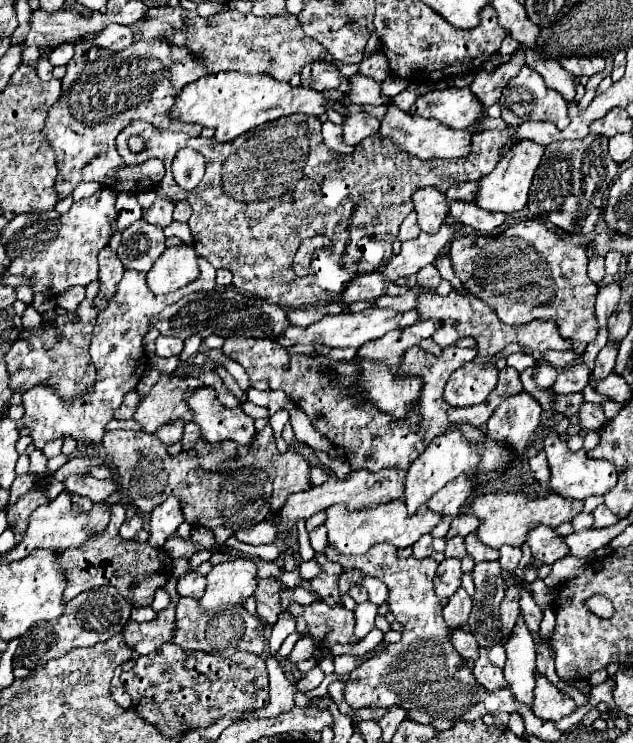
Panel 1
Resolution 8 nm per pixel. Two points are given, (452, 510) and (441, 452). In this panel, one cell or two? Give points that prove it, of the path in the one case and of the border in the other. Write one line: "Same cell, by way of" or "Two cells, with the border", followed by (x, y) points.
Two cells, with the border (426, 504), (434, 493), (437, 493), (452, 479), (463, 474), (470, 474)

